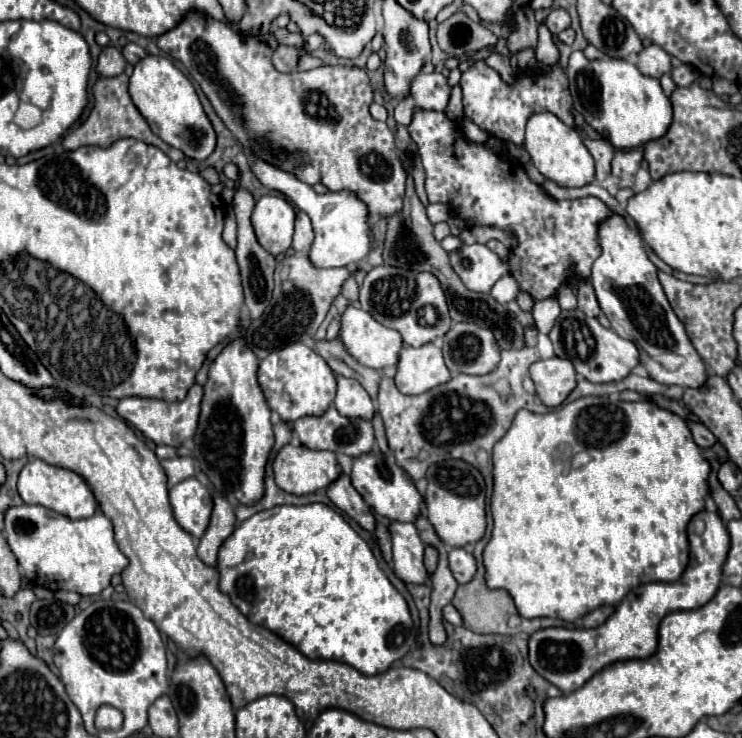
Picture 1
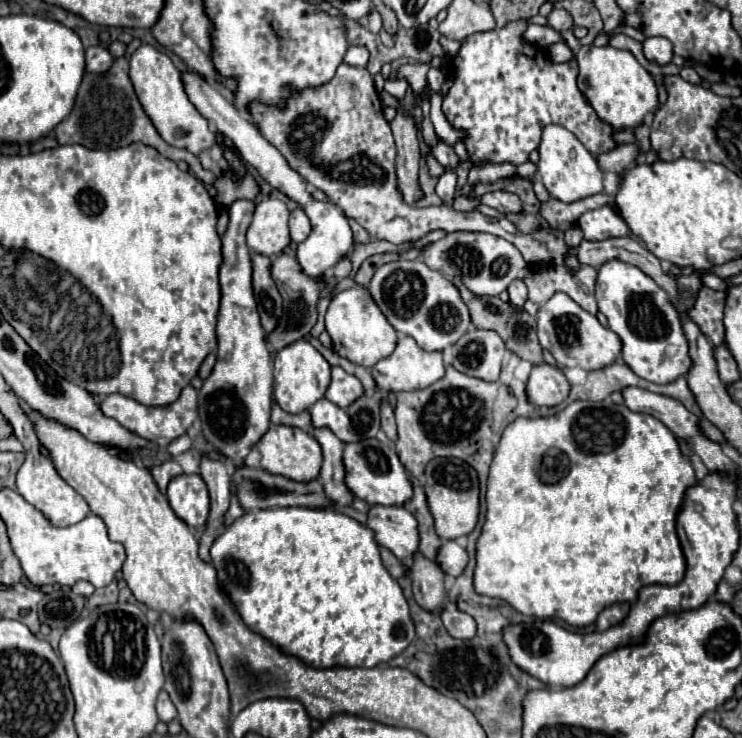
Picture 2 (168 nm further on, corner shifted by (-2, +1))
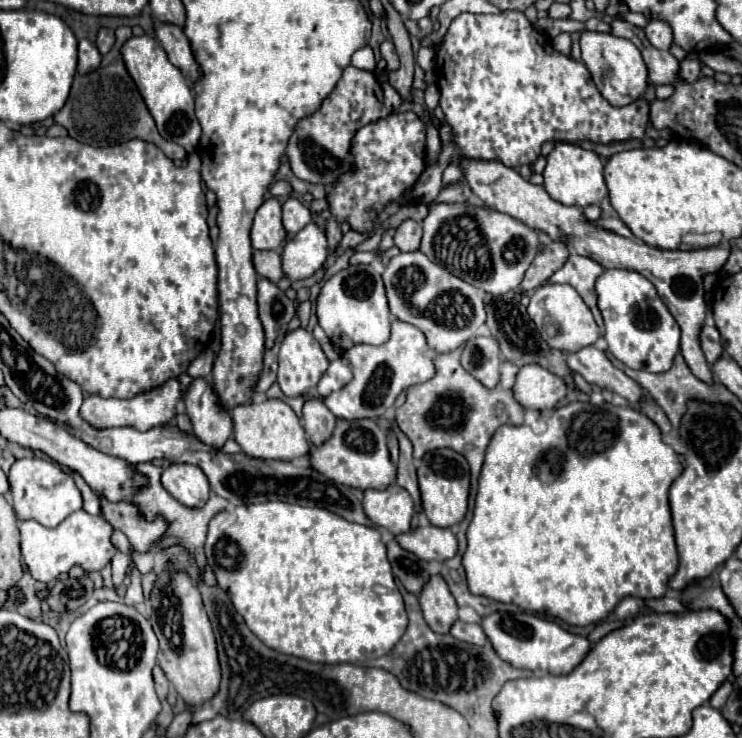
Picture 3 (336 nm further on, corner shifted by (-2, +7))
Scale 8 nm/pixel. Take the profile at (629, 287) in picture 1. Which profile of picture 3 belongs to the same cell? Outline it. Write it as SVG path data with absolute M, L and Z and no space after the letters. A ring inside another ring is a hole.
M607 268L595 282L595 292L599 302L599 310L603 314L605 320L605 340L609 344L609 352L621 360L625 366L633 368L633 370L647 370L647 372L667 372L673 366L675 356L679 354L679 326L675 322L675 318L671 316L671 312L667 310L667 306L663 304L663 300L659 298L655 286L641 276L635 270L621 270L621 268Z

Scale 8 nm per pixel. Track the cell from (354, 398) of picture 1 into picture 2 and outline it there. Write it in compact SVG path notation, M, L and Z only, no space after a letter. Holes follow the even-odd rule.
M335 366L335 368L331 370L331 382L329 382L327 392L325 392L325 398L327 398L327 400L335 402L335 404L341 406L341 408L347 408L347 406L349 406L353 400L357 400L361 394L363 394L363 386L361 386L361 382L359 382L355 376L347 374L347 372L345 372L343 368L339 368L339 366Z

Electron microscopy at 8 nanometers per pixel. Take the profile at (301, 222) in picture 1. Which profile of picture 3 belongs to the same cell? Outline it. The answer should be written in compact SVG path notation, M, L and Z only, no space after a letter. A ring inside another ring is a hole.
M289 198L283 204L283 226L289 234L297 234L301 228L305 228L305 224L309 224L309 220L311 212L301 200Z

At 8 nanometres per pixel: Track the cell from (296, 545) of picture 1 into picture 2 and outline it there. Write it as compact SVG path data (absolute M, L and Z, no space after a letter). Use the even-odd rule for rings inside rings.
M269 508L269 510L255 510L255 512L245 512L241 518L237 518L221 536L215 538L211 546L211 562L217 570L217 580L219 586L225 590L225 594L231 598L235 604L237 612L241 614L243 622L251 628L257 630L265 640L273 642L281 652L293 654L295 658L301 658L307 666L317 666L317 668L333 668L333 666L357 666L357 668L373 668L379 662L387 662L401 654L405 646L415 638L415 626L409 616L409 606L407 600L401 592L401 586L397 580L391 578L387 568L381 562L379 546L375 542L373 530L367 526L359 524L357 520L335 512L335 510L311 510L311 508Z

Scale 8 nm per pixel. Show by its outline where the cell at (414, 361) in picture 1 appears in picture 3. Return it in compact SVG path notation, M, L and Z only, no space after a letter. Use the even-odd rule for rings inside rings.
M393 320L391 338L383 346L357 344L345 352L345 358L353 368L353 380L345 388L325 396L325 406L335 414L337 420L379 420L403 390L435 376L435 364L429 356L425 356L427 350L425 336L419 328L401 320Z

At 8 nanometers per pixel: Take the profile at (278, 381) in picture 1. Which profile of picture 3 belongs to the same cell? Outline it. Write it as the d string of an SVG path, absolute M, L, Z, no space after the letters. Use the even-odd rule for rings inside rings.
M297 328L289 332L279 350L279 376L277 384L289 398L309 394L325 370L329 360L311 332Z

